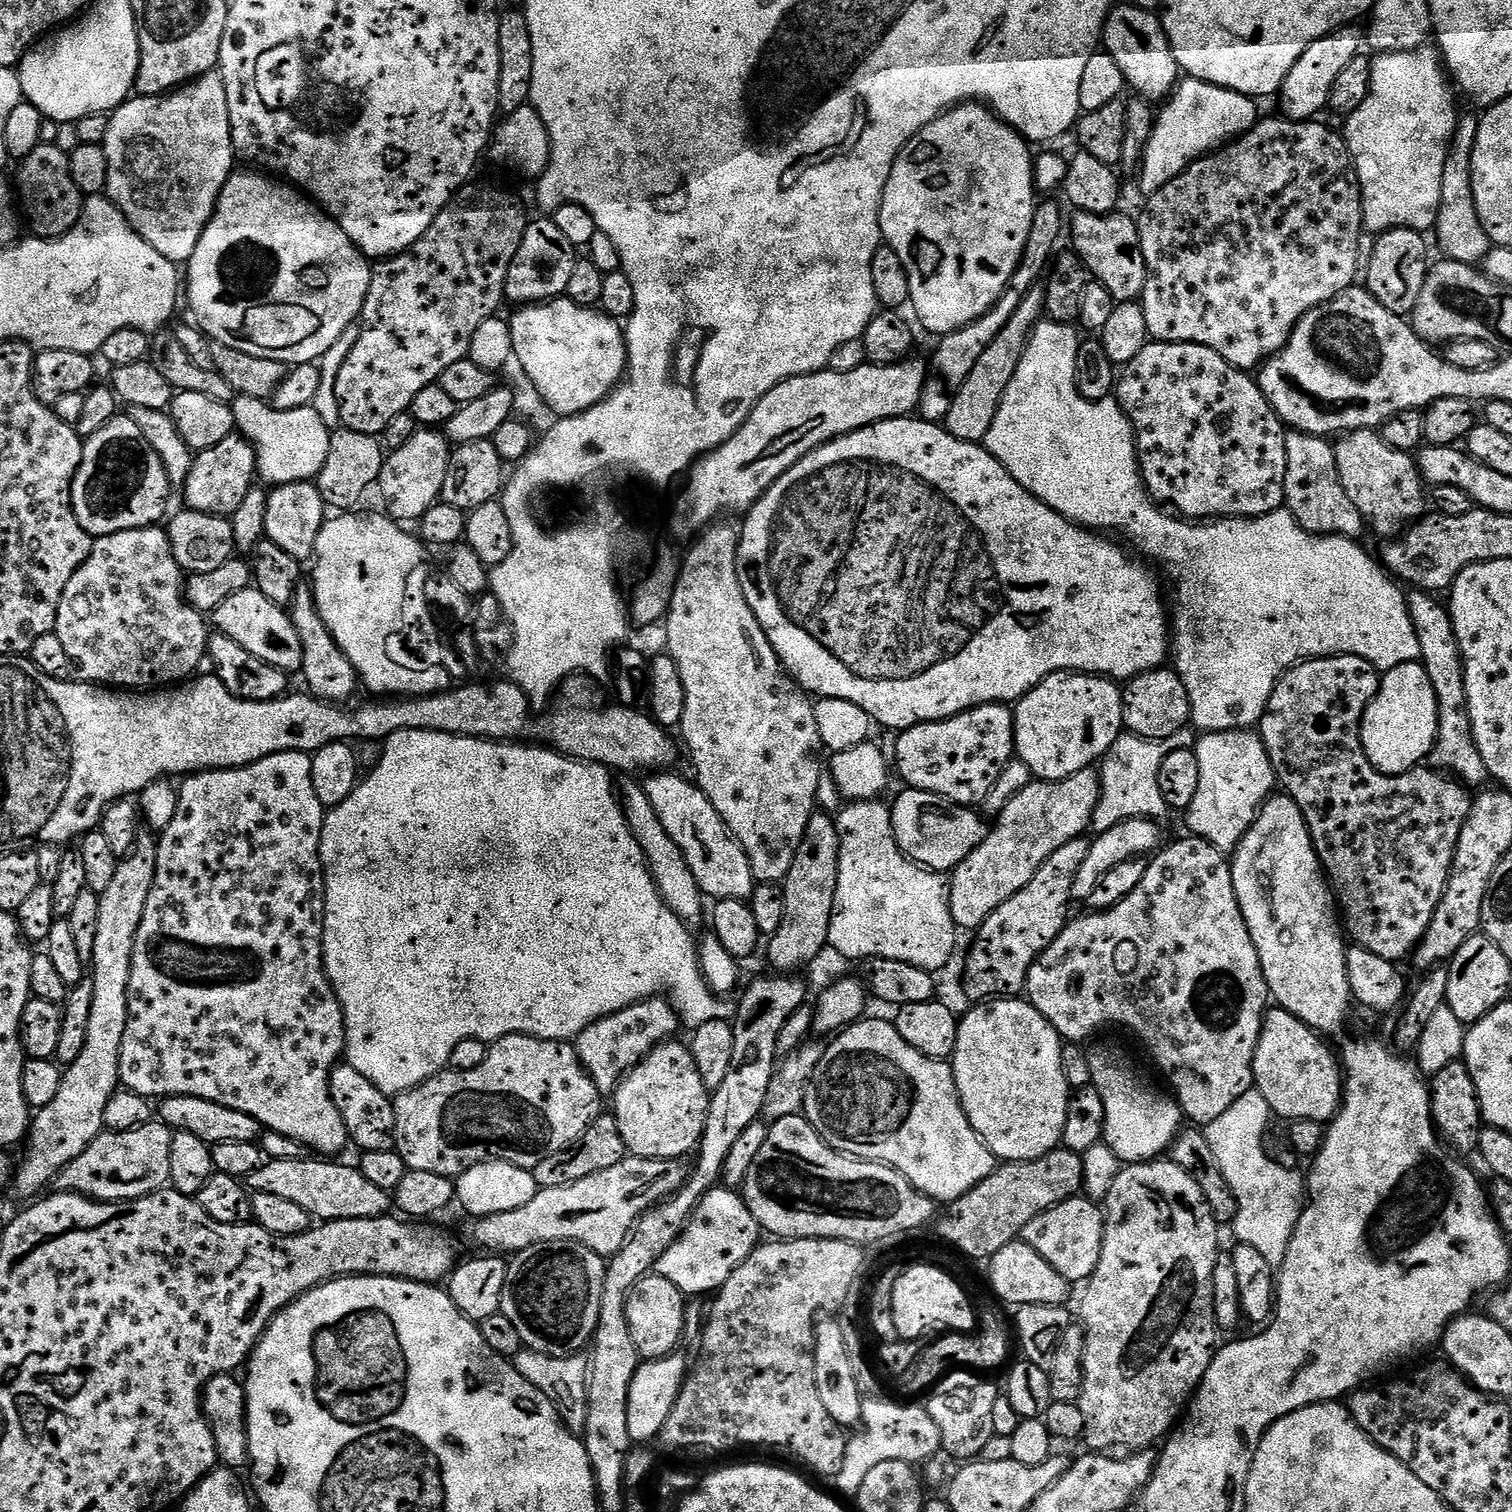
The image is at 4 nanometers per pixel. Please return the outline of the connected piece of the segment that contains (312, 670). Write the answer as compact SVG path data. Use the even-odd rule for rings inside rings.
M301 582L294 590L292 603L286 608L288 616L292 620L294 630L298 630L298 642L302 642L302 666L300 672L304 680L308 683L307 691L318 700L329 702L344 702L355 694L358 689L358 677L356 667L346 658L346 654L334 642L334 634L322 622L322 614L316 605L316 595L313 594L311 587L307 583Z

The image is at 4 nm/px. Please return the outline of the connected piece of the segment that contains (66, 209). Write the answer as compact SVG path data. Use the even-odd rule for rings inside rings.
M39 144L24 160L14 175L14 188L18 193L18 204L23 219L32 227L31 235L42 240L57 240L64 236L80 220L86 199L84 193L74 186L70 174L69 153L63 152L56 144Z

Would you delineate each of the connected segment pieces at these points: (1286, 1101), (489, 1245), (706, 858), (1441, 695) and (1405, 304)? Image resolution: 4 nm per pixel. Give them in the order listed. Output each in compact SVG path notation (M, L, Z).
M1279 1006L1269 1007L1264 1013L1262 1034L1258 1038L1258 1046L1252 1063L1252 1078L1255 1091L1266 1098L1277 1117L1281 1116L1284 1122L1293 1120L1313 1120L1319 1124L1331 1121L1340 1110L1344 1098L1344 1077L1342 1064L1339 1059L1332 1057L1332 1052L1320 1042L1321 1037L1308 1025Z
M629 1154L618 1166L598 1170L598 1174L582 1178L582 1182L539 1189L526 1206L473 1219L468 1236L480 1250L492 1254L515 1254L542 1242L573 1240L611 1258L624 1245L637 1220L683 1186L690 1171L684 1163L683 1159L647 1160Z
M661 770L651 773L643 781L643 786L646 798L650 798L650 806L654 806L654 814L658 814L666 834L674 838L674 846L682 850L686 866L690 866L690 874L694 874L705 897L713 901L751 901L752 889L758 881L754 878L750 862L699 784L687 781L675 771Z
M1412 590L1407 593L1410 618L1414 622L1414 630L1418 634L1420 647L1419 663L1424 665L1426 674L1434 686L1434 694L1438 702L1438 734L1436 744L1432 747L1431 767L1457 779L1465 786L1480 784L1489 779L1486 762L1482 762L1482 754L1478 754L1478 746L1474 742L1474 730L1470 726L1470 710L1466 706L1466 682L1464 681L1464 659L1458 646L1458 638L1454 634L1454 622L1447 607L1439 604L1437 597L1431 592Z
M1395 228L1392 231L1381 233L1370 254L1368 276L1364 282L1366 290L1371 293L1380 305L1386 310L1402 317L1411 315L1417 305L1425 278L1428 276L1430 259L1425 235L1412 231L1409 228Z

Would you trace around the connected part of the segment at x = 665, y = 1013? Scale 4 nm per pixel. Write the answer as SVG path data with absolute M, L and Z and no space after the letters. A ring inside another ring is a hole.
M653 998L650 1000L640 1000L636 1004L626 1006L626 1010L618 1010L598 1022L586 1026L586 1030L580 1032L574 1043L578 1058L582 1062L585 1072L588 1073L588 1077L594 1082L594 1086L602 1094L611 1094L616 1091L616 1087L620 1084L620 1079L622 1079L639 1060L645 1060L659 1044L671 1041L673 1037L675 1037L672 1035L675 1034L676 1028L679 1029L680 1027L680 1017L677 1016L676 1011L672 1009L671 1003L664 998Z

